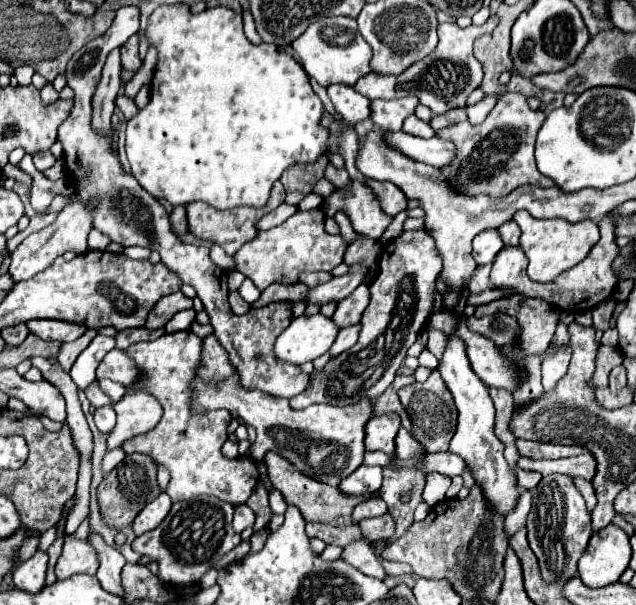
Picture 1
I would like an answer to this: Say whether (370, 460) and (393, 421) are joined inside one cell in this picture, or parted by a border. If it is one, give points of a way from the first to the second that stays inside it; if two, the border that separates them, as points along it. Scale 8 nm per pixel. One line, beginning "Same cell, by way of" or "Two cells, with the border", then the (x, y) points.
Two cells, with the border (366, 451), (381, 451), (382, 453), (387, 454), (387, 456), (394, 458), (395, 460)

